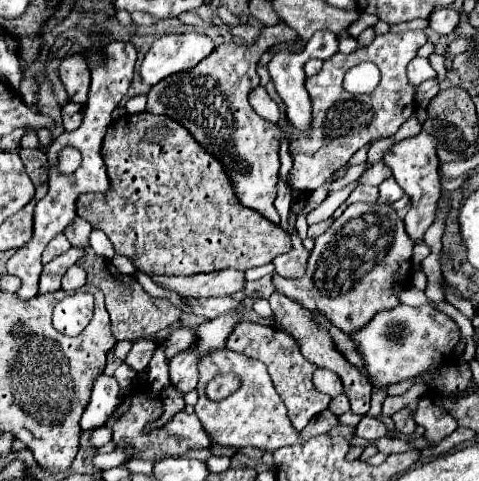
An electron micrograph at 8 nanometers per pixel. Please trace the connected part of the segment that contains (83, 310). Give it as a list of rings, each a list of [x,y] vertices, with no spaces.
[[[73,293],[61,299],[53,309],[53,327],[63,335],[79,335],[93,317],[93,295]]]

